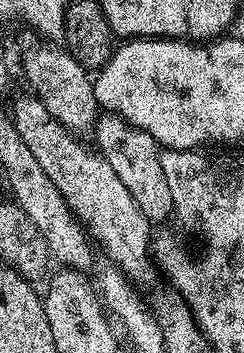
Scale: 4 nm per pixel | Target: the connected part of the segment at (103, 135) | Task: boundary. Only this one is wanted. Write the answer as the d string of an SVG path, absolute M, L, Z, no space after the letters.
M103 112L95 121L92 135L98 139L97 152L101 153L108 167L112 167L112 171L120 175L120 180L124 187L128 187L132 199L136 199L136 207L144 211L148 220L158 223L165 217L169 218L174 211L172 191L168 191L168 179L164 179L164 167L160 167L158 158L160 147L152 139L152 135L129 125L123 117L107 112Z

